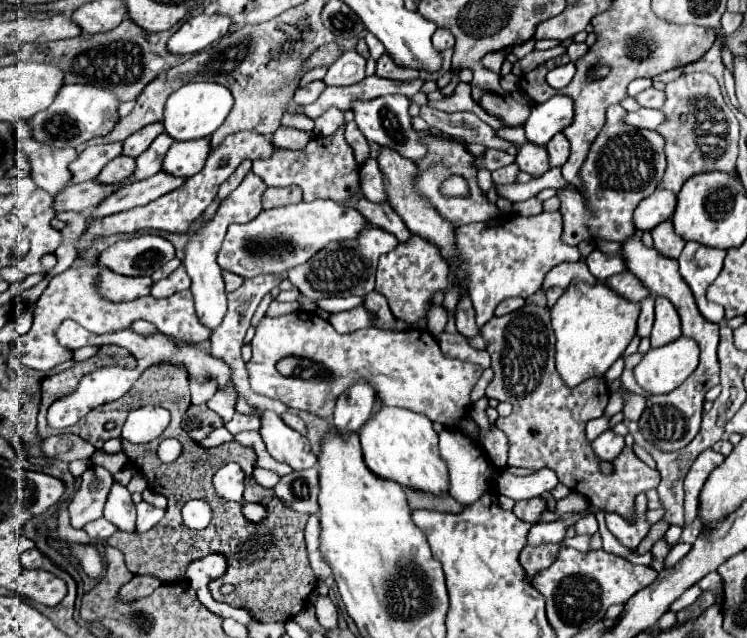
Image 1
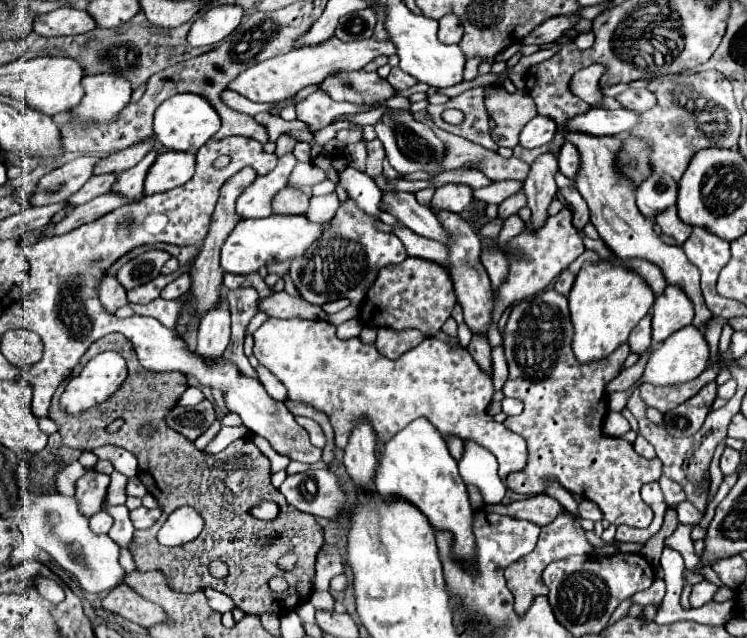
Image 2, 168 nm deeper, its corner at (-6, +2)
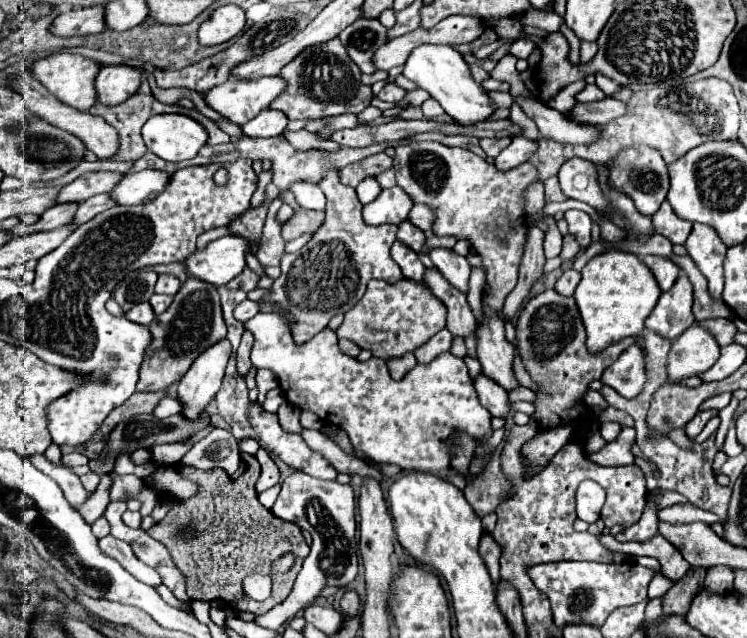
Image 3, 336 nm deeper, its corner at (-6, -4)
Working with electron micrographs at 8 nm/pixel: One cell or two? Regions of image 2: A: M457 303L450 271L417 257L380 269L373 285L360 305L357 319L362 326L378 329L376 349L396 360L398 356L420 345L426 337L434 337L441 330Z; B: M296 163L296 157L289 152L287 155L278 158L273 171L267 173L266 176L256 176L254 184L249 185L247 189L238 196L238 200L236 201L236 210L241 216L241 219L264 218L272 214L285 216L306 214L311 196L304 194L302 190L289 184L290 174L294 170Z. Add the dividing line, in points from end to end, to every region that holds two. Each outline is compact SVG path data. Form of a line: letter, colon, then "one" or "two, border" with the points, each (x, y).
A: two, border (378, 329), (381, 326), (387, 326), (394, 330), (415, 328), (426, 336)
B: two, border (289, 185), (284, 186), (273, 197), (271, 201), (273, 213)

